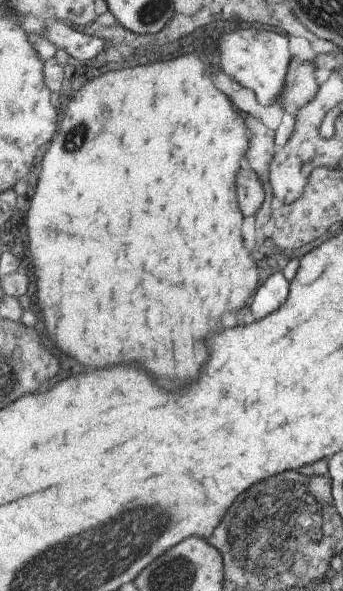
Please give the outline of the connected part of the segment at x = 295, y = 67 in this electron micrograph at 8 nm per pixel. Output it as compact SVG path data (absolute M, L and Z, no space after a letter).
M299 59L291 62L285 91L283 91L283 95L279 97L279 103L277 103L283 111L289 105L296 106L299 111L317 95L321 83L315 79L313 67L315 67L315 63L303 63Z

